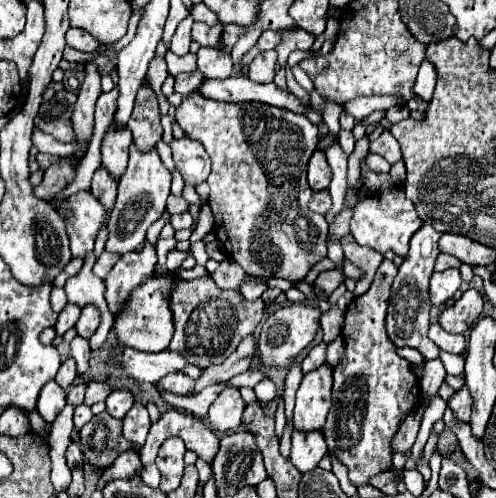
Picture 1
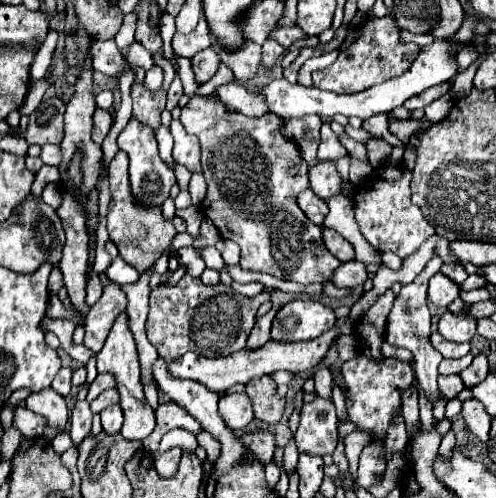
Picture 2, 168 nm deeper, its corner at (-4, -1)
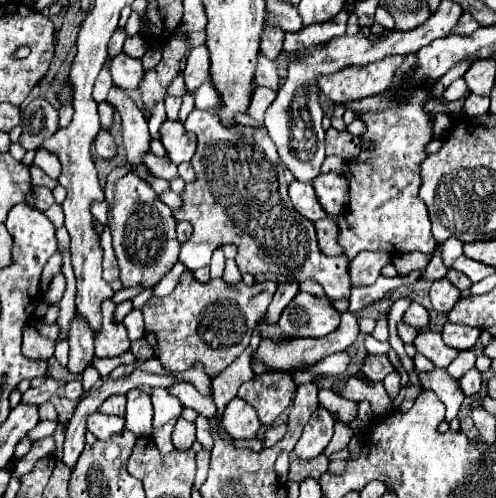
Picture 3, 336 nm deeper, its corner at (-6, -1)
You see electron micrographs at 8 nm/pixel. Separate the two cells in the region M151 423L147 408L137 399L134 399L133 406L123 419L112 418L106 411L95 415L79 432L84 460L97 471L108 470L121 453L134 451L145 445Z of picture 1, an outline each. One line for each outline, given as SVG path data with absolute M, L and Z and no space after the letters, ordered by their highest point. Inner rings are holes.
M134 399L133 406L122 419L122 434L127 441L132 441L137 448L145 445L151 427L149 413L145 405Z
M108 412L95 415L79 432L83 444L83 456L97 471L106 471L123 452L137 450L132 441L127 441L122 434L122 419L112 418Z

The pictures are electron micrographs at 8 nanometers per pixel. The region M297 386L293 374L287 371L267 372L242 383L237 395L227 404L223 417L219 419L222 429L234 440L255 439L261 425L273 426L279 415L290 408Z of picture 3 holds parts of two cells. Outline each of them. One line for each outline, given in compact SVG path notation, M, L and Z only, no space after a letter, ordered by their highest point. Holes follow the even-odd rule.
M287 371L267 372L242 383L236 396L254 407L261 424L270 427L290 408L297 386Z
M237 396L227 404L219 422L234 440L255 439L262 425L254 407Z

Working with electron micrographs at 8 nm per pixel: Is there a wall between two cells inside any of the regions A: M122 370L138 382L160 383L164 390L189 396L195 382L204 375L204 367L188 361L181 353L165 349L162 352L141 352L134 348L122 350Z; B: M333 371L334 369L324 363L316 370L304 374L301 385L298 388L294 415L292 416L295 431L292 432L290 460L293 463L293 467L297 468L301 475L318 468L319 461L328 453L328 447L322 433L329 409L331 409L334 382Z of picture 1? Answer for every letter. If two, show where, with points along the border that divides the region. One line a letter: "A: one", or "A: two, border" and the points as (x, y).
A: two, border (196, 380), (181, 372), (176, 372), (168, 374), (160, 382)
B: two, border (295, 430), (309, 431), (322, 432)

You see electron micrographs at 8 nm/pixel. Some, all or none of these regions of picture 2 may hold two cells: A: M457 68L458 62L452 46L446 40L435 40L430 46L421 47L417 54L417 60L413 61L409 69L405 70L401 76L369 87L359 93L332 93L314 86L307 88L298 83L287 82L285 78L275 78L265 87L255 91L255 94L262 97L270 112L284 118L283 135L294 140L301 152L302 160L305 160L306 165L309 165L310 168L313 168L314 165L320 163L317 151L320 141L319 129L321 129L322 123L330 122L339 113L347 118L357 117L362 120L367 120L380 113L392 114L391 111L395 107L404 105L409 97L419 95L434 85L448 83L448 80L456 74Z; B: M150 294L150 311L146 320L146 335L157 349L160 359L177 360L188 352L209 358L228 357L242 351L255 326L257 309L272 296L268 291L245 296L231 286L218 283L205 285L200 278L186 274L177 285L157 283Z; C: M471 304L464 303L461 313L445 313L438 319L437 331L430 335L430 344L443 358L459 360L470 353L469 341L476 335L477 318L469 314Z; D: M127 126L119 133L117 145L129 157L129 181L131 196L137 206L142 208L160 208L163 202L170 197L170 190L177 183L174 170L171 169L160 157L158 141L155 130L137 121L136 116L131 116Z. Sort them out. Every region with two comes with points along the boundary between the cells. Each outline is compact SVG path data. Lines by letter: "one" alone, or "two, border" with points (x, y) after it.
A: two, border (284, 118), (316, 114), (324, 121)
B: one
C: two, border (436, 331), (446, 339), (456, 342), (468, 342)
D: one

